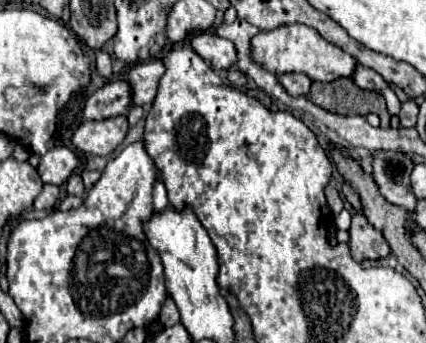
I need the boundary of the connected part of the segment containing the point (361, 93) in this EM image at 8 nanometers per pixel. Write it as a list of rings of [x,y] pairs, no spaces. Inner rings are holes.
[[[339,78],[333,82],[313,82],[307,98],[333,114],[359,114],[365,116],[369,112],[377,112],[381,118],[381,126],[389,128],[389,112],[385,106],[383,94],[369,92],[359,88],[351,78]]]

